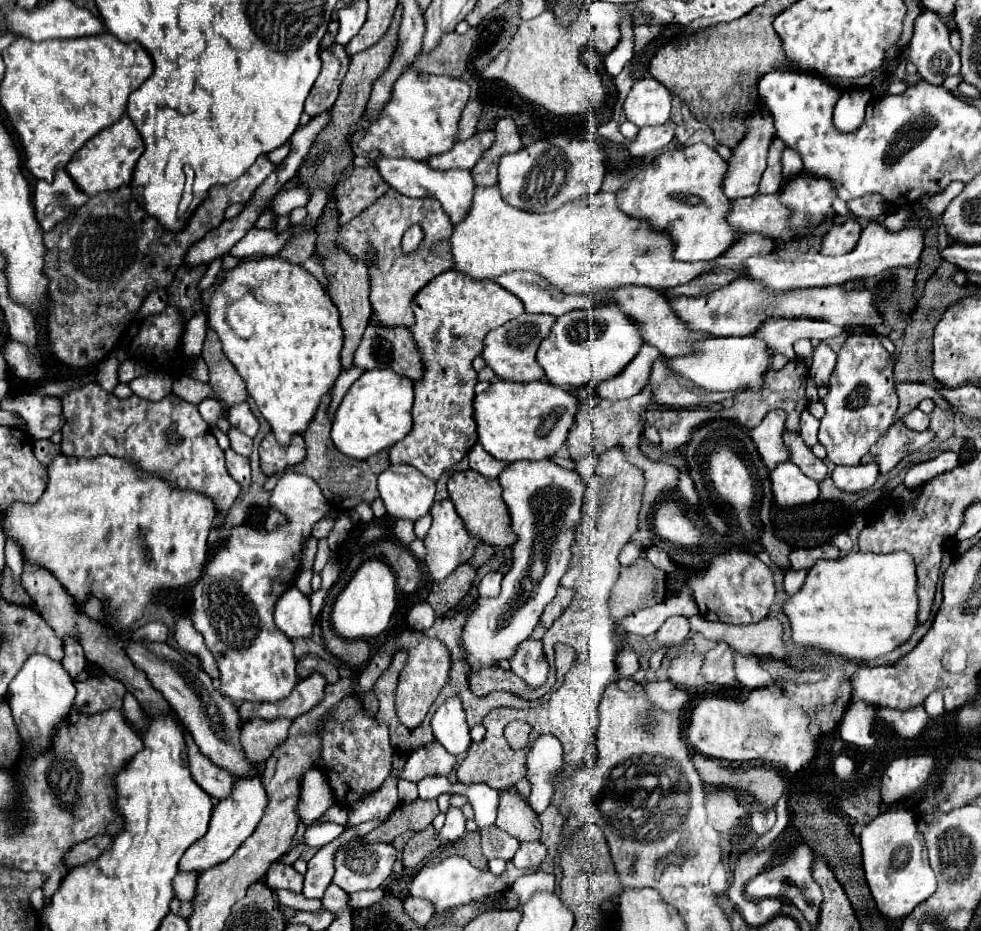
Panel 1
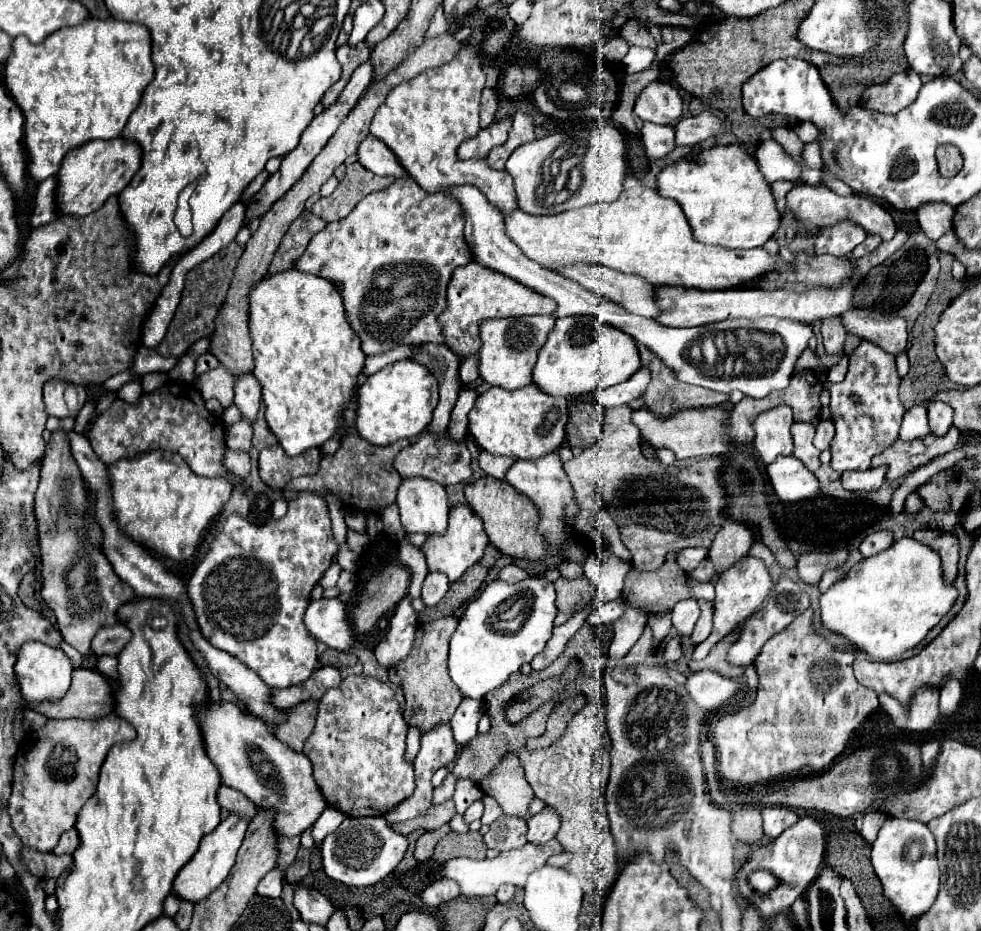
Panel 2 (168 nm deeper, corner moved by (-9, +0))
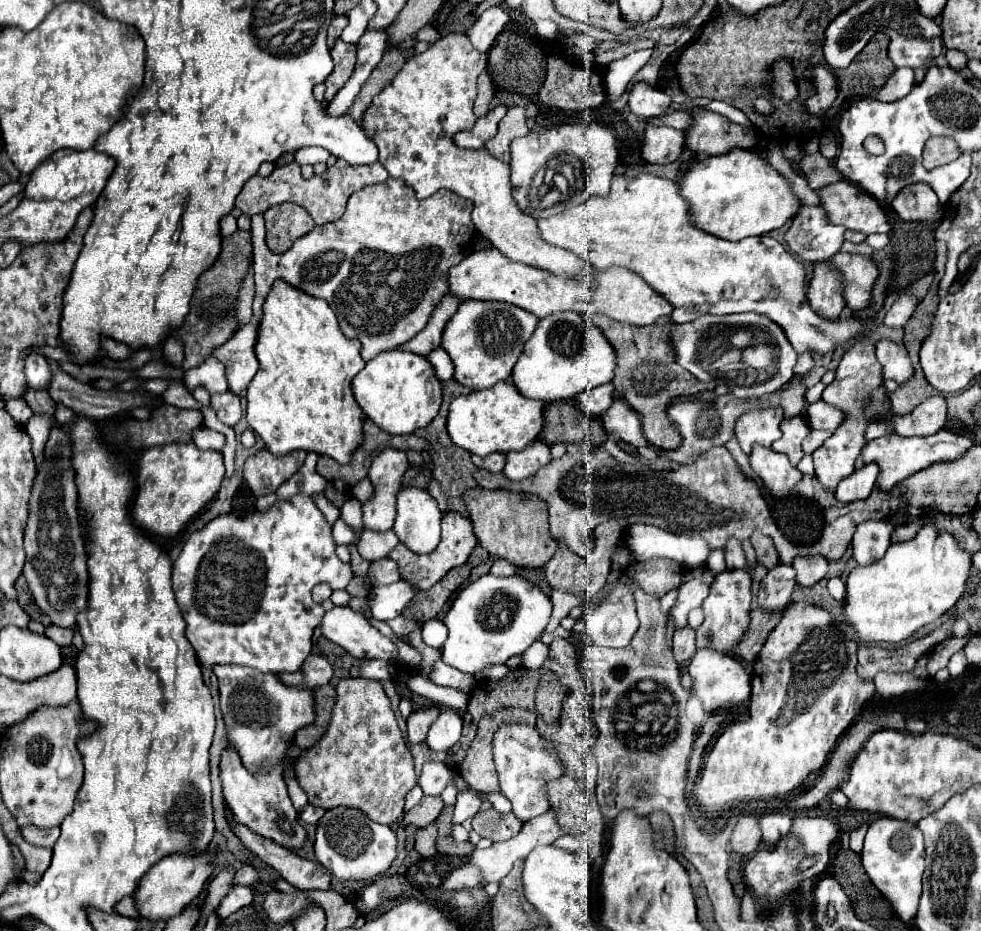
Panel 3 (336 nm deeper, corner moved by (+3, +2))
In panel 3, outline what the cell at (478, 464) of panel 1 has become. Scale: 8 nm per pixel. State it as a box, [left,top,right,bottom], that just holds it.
[472,453,506,473]

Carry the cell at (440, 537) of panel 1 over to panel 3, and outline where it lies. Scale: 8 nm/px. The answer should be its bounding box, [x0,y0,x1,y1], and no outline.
[390,511,476,589]

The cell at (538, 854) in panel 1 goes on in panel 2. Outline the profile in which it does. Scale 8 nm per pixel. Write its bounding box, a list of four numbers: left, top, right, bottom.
[528,805,560,843]

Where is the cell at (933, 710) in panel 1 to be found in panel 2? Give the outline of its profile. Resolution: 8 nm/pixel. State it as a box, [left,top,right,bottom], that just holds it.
[940,679,962,717]

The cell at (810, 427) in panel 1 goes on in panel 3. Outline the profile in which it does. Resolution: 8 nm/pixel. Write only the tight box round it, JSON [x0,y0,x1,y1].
[802,431,830,453]

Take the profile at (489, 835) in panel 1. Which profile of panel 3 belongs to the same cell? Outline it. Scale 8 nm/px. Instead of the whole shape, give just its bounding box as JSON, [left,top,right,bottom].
[472,809,522,841]

